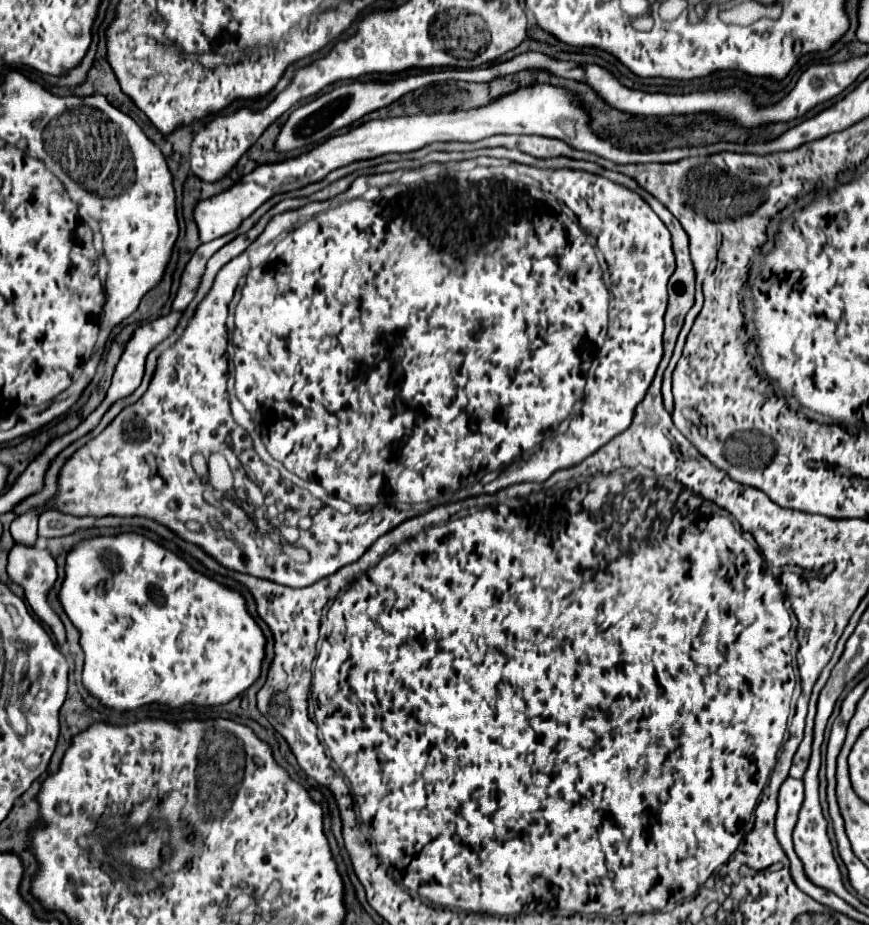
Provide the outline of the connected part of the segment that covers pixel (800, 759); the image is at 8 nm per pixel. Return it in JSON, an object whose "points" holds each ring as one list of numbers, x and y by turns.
{"points":[[804,738,800,748,796,750,794,762,792,762,792,768,790,768,792,778,802,778,804,776,806,766,808,766,808,758,810,758,810,746,812,746,812,738]]}

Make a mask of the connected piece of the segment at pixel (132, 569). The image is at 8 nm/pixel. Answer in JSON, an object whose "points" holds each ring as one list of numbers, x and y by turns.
{"points":[[120,534,120,536,112,536,112,538,84,540,66,558,66,578,64,578,64,584,62,584,62,590,60,590,60,600,62,600,62,606,68,614,68,618,82,632,80,646,86,654,82,682,88,688,88,692,94,694,96,698,100,698,100,702,106,704,108,708,134,710,134,708,150,704,150,702,160,702,160,704,168,704,168,706,184,706,184,704,216,706,216,704,226,704,232,698,236,698,240,692,244,692,248,686,252,686,254,680,260,676,266,638,264,638,260,626,256,624,256,620,248,614,244,596,236,590,230,590,230,588,226,588,226,586,194,572,186,562,182,562,180,558,176,560,176,558,178,556,172,554,170,550,166,550,160,544,156,544,156,542,152,542,144,536,138,536,138,534]]}

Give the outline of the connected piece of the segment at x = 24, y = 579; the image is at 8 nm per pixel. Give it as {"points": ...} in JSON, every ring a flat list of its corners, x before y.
{"points":[[14,544,14,548,10,550,10,556,8,556,8,574,10,574,10,578,16,584,20,584,26,590,26,598,28,598,32,610,38,614,38,618,42,622,46,622,52,628,58,644,64,644,66,642,64,624,62,624,60,616,52,610,52,606,48,602,48,594,54,588,54,582,58,578,58,574,56,574,56,562,50,556,50,552,48,550,42,550,42,548,36,548,36,546,34,548,28,548,28,546,22,546,22,544]]}

